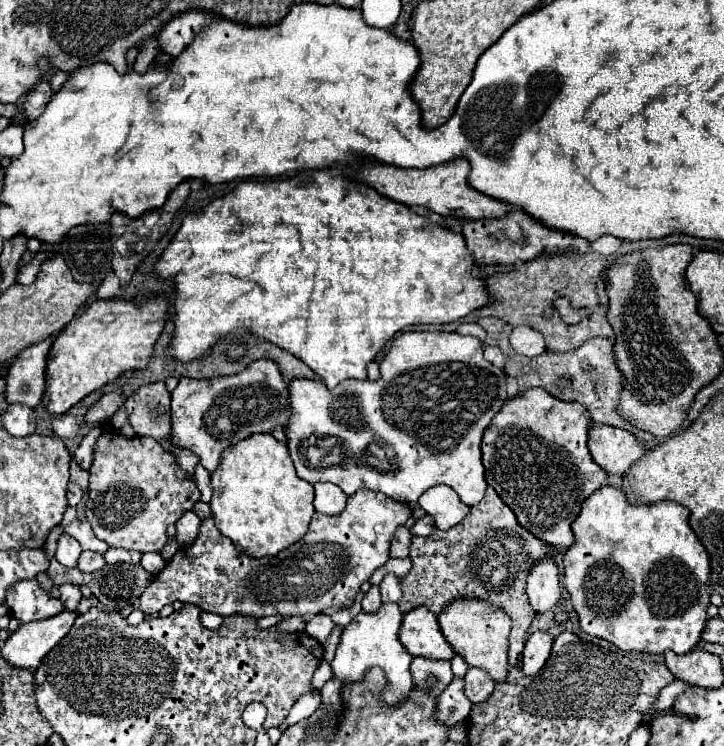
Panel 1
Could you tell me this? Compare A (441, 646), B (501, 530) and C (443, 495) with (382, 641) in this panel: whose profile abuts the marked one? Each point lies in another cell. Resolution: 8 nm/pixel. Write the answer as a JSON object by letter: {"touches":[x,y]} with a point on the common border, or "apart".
{"A":{"touches":[399,638]},"B":{"touches":[399,608]},"C":"apart"}

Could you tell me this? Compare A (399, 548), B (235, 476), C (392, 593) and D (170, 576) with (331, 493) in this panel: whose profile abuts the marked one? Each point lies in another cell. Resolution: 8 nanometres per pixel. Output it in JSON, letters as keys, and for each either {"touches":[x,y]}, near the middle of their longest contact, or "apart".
{"A":"apart","B":{"touches":[313,498]},"C":"apart","D":{"touches":[333,515]}}

